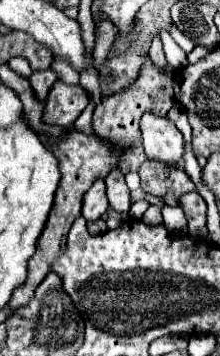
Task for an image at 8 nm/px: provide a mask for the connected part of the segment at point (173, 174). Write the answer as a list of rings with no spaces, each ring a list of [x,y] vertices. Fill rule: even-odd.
[[[145,161],[139,169],[139,177],[141,189],[167,205],[177,205],[183,193],[195,191],[195,183],[183,167],[163,167],[163,163]]]

